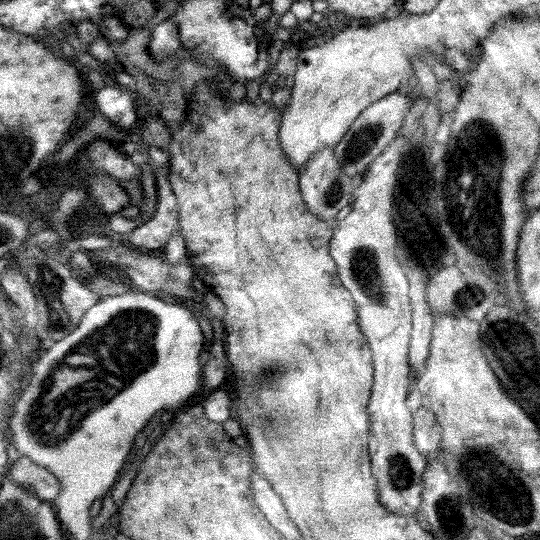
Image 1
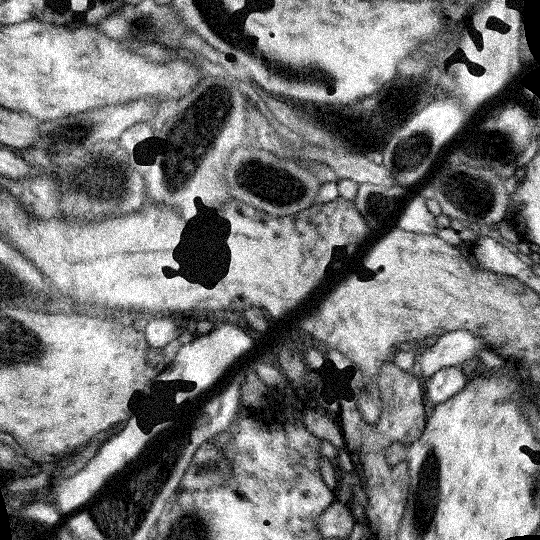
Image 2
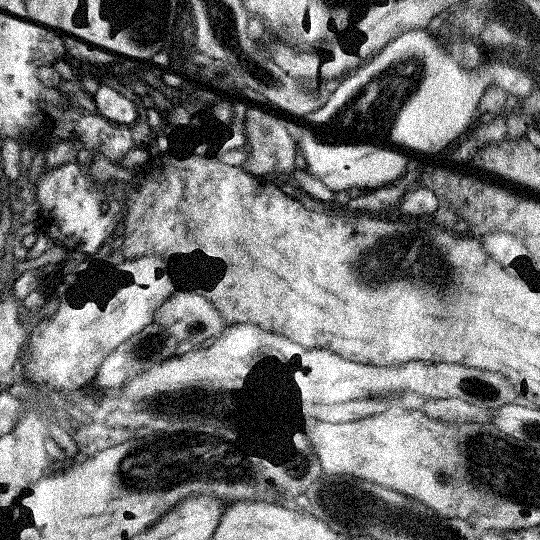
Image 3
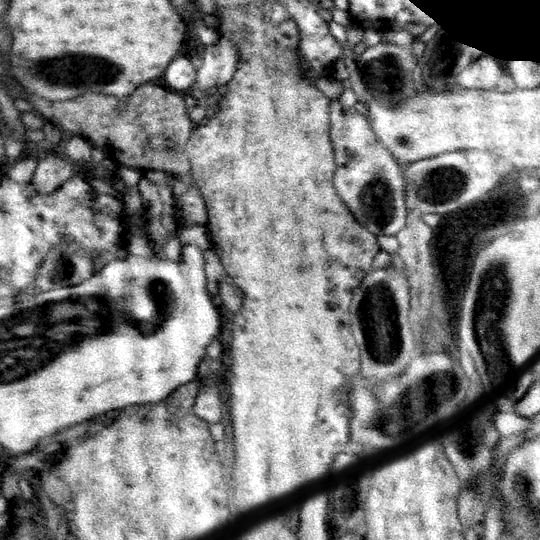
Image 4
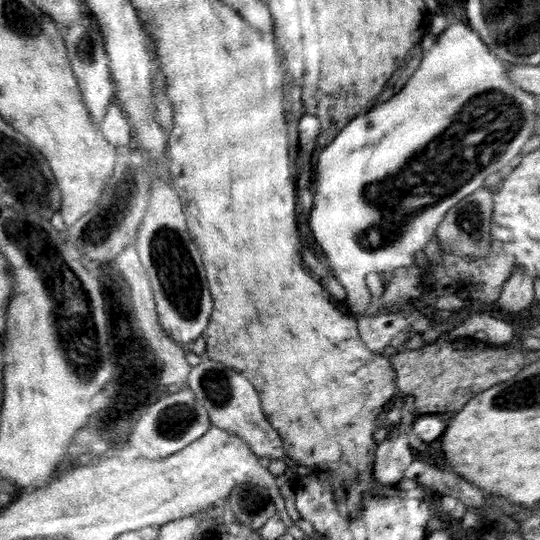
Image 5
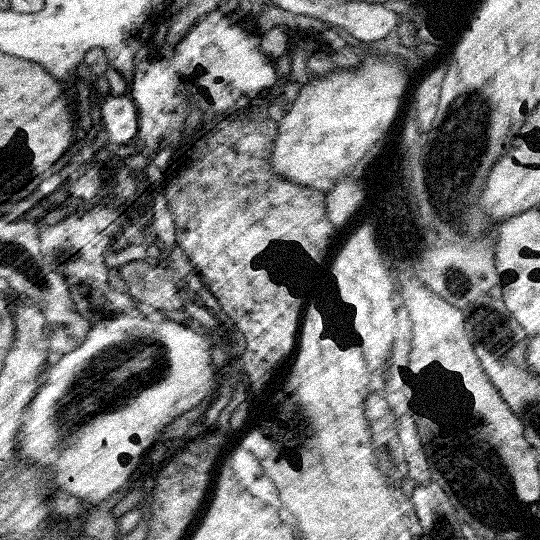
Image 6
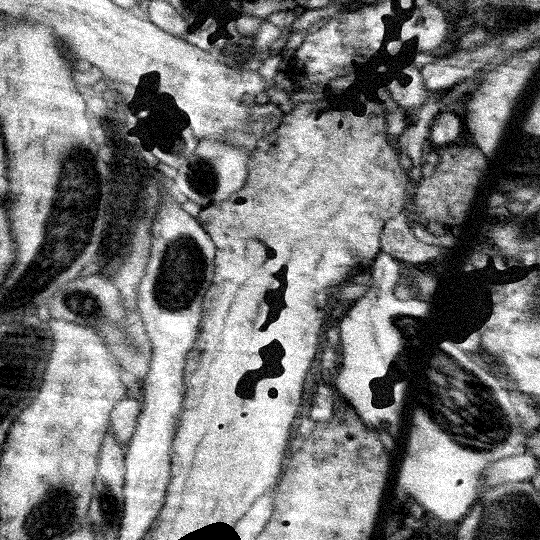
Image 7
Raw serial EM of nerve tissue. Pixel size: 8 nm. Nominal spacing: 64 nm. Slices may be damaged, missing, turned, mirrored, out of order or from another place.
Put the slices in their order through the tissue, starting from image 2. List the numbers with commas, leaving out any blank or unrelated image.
2, 4, 5, 7, 1, 3, 6

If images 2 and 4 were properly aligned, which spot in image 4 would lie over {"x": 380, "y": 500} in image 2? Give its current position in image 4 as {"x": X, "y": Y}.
{"x": 80, "y": 123}

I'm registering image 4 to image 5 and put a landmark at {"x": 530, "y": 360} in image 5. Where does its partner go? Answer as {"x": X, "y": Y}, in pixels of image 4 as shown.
{"x": 64, "y": 108}

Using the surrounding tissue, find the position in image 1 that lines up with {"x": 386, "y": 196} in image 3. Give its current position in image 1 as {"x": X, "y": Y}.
{"x": 205, "y": 379}

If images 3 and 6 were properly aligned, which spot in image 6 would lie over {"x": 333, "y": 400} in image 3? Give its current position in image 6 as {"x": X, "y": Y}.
{"x": 394, "y": 323}

